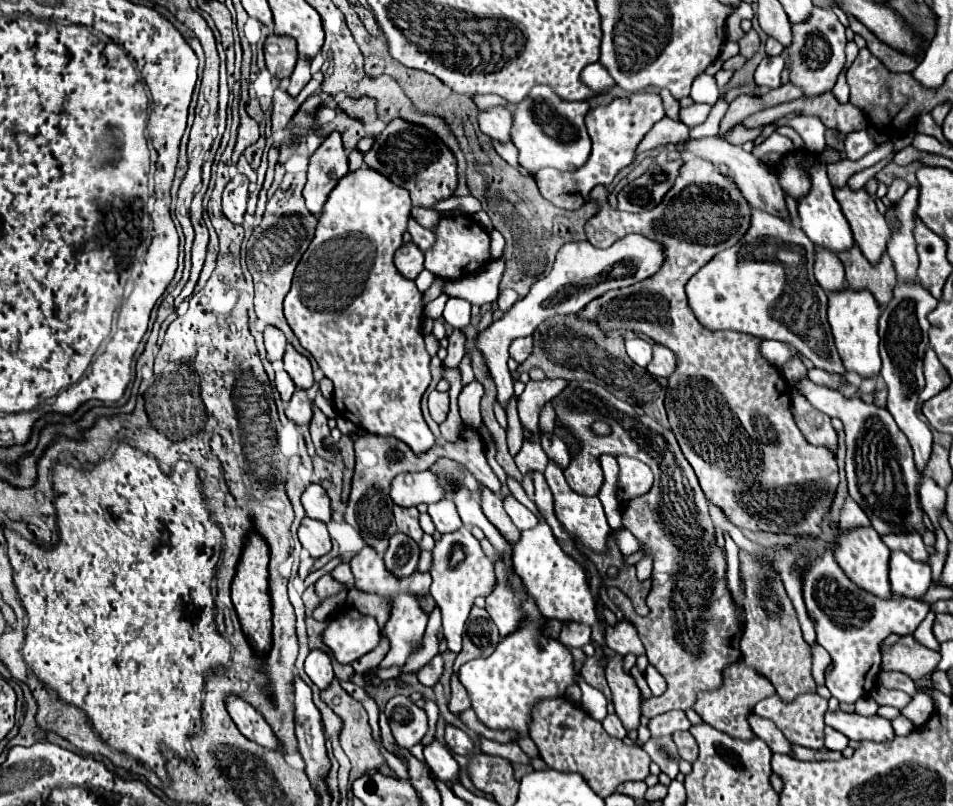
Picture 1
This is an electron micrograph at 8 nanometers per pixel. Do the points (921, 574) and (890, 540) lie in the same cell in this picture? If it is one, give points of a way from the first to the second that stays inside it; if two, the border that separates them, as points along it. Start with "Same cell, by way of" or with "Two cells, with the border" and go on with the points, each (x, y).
Two cells, with the border (892, 552), (901, 550), (907, 553), (907, 555), (909, 555), (911, 559), (927, 562)

